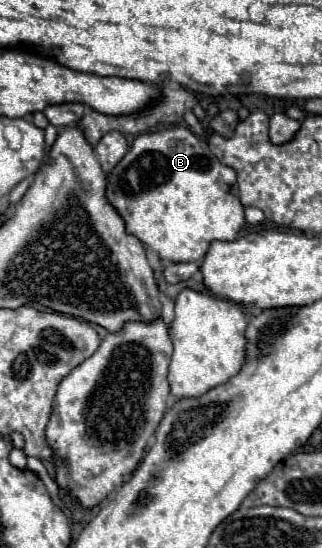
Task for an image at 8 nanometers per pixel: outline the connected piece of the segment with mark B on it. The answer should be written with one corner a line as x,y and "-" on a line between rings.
185,125
159,129
155,133
139,135
127,155
107,175
107,199
123,217
127,231
139,237
165,261
201,261
211,241
233,241
245,225
245,207
239,201
237,173
223,165
207,147
203,137
191,133

